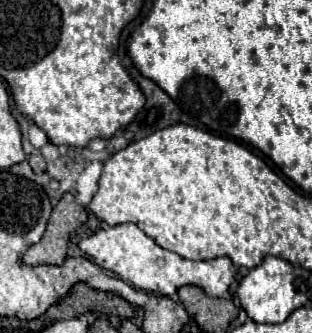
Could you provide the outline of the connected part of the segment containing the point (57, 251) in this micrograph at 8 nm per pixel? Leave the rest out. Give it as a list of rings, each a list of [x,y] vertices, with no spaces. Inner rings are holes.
[[[70,192],[64,194],[52,210],[48,228],[42,240],[24,252],[24,258],[22,258],[24,264],[30,264],[30,266],[62,264],[66,260],[70,232],[78,230],[86,220],[88,220],[86,210],[76,204]]]

